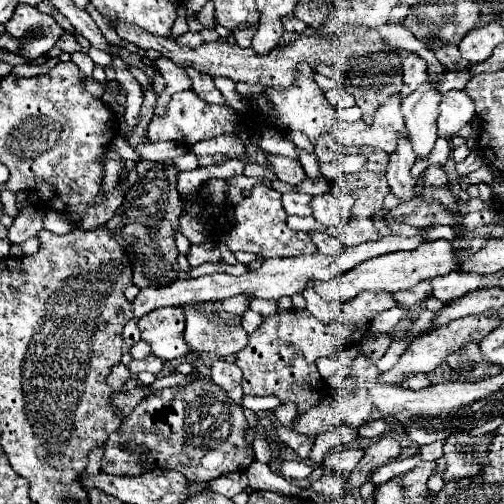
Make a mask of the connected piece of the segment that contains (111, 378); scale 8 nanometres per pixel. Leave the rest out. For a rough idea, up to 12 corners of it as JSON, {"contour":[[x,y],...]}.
{"contour":[[124,364],[112,366],[106,384],[112,390],[122,390],[130,378],[130,370]]}

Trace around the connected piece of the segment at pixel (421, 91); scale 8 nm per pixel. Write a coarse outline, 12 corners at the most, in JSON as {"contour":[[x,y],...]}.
{"contour":[[428,78],[400,110],[418,160],[436,144],[442,94]]}

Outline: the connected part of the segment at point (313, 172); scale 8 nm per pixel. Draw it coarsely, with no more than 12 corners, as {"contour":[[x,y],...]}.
{"contour":[[300,150],[300,164],[312,180],[322,178],[320,162],[314,154]]}

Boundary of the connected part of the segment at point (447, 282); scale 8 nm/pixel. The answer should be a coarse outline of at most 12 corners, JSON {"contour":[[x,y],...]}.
{"contour":[[462,272],[432,278],[432,294],[444,304],[478,290],[486,276]]}

